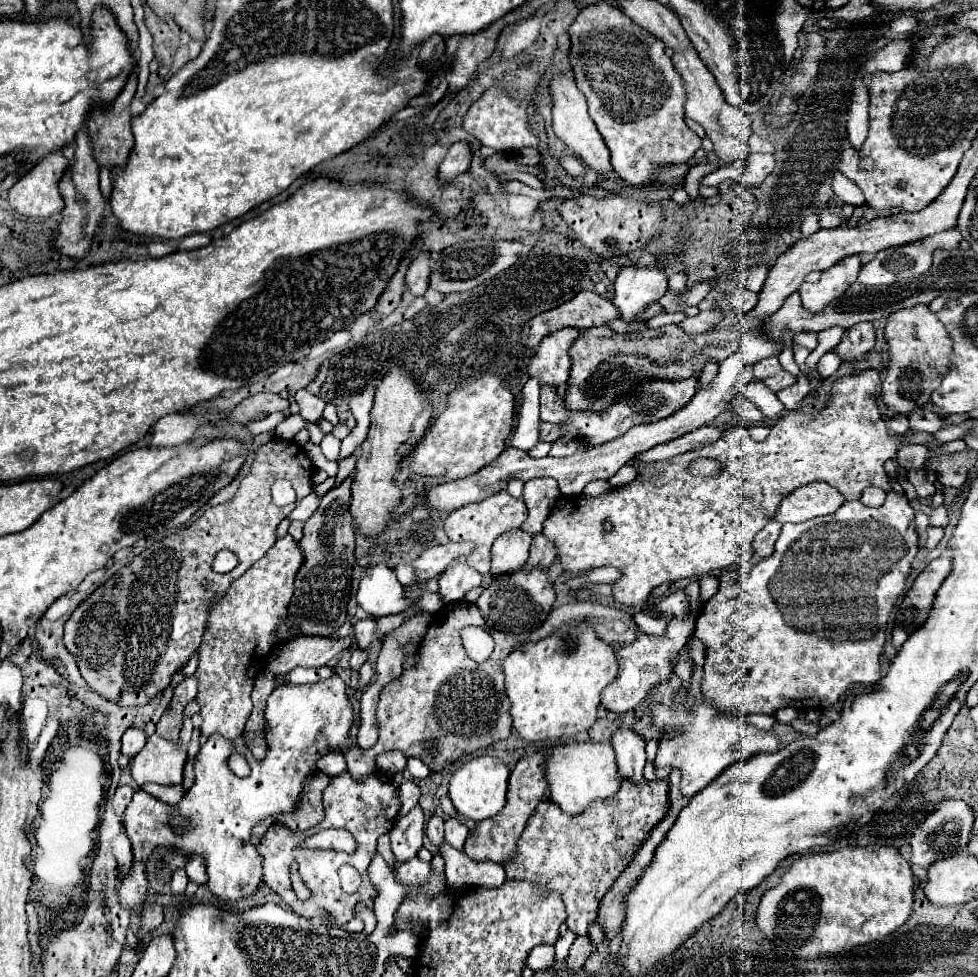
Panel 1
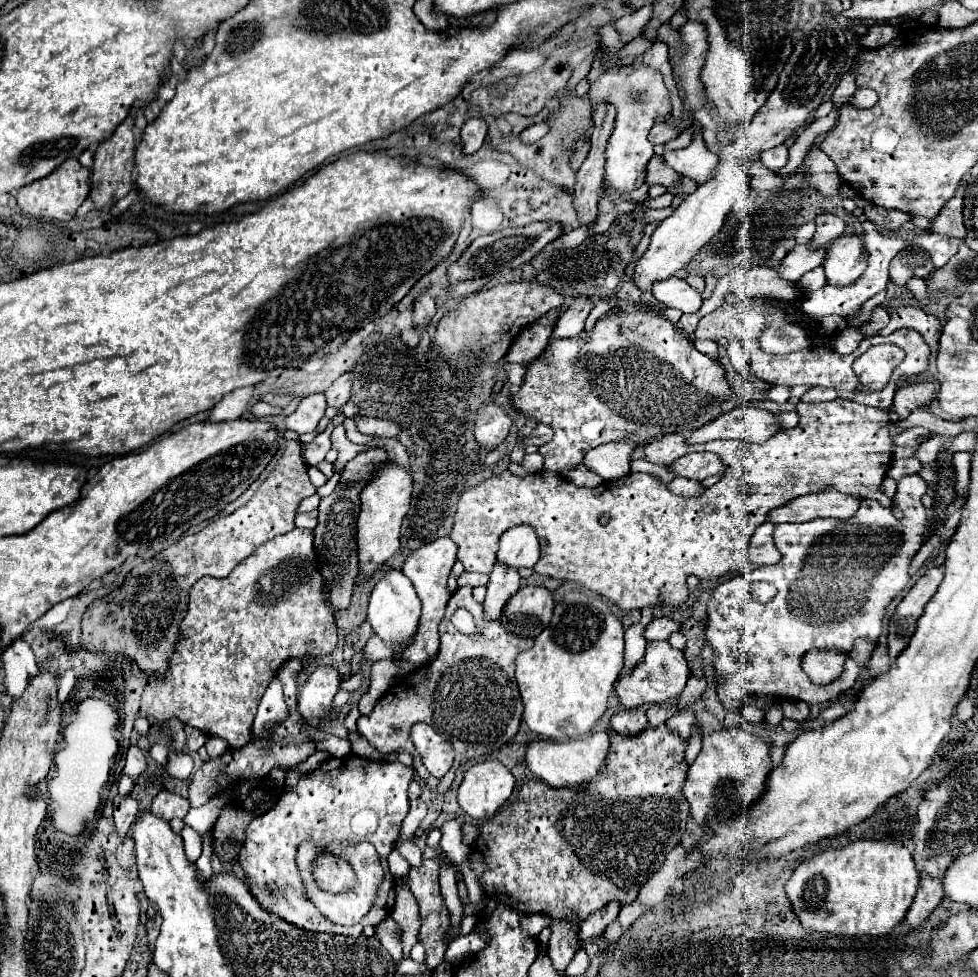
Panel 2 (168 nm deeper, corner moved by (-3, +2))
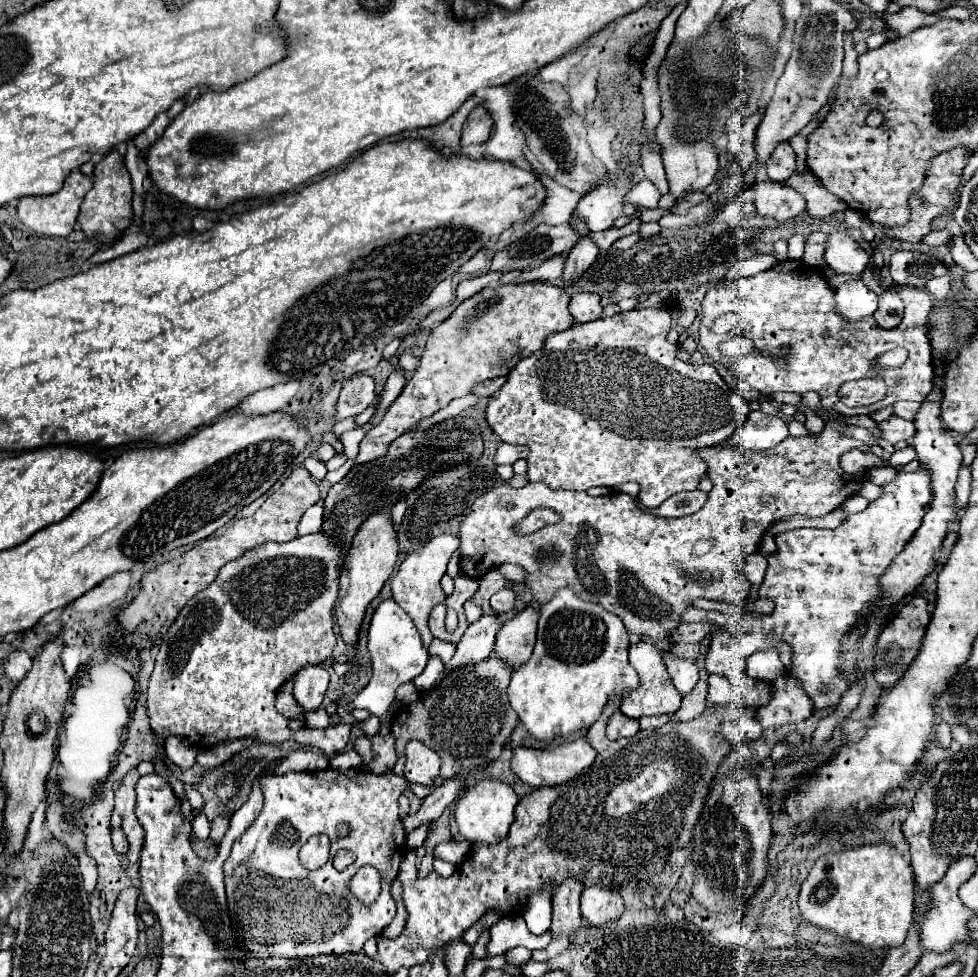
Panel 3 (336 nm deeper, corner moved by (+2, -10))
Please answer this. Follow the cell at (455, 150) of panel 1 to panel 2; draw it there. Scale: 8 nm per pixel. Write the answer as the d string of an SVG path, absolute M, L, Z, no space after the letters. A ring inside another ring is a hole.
M471 117L465 121L461 129L461 143L463 143L463 153L471 155L477 149L481 149L483 139L487 135L487 123L481 117Z

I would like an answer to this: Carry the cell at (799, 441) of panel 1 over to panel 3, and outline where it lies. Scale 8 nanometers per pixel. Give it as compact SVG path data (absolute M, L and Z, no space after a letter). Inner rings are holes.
M822 409L818 411L818 417L824 421L824 429L816 435L804 435L804 437L786 437L782 443L778 443L776 447L768 449L768 451L744 451L740 447L724 447L724 445L716 445L716 447L704 447L704 449L698 449L696 455L700 459L704 459L704 463L708 465L708 479L712 481L712 491L708 493L708 503L696 511L694 515L688 515L688 517L680 517L680 519L664 519L664 517L658 517L658 515L652 515L652 513L646 513L642 511L636 503L634 503L634 497L628 495L628 493L608 493L608 495L602 495L602 497L590 497L586 491L554 491L550 487L546 487L544 483L528 483L526 487L512 487L510 483L502 483L500 487L480 495L474 505L470 507L470 513L464 515L462 523L460 523L460 533L458 533L458 539L460 539L460 573L466 575L466 577L472 577L472 579L480 579L486 571L490 571L492 567L498 567L502 563L514 563L514 565L522 565L526 571L528 571L528 579L526 579L526 585L530 587L534 599L538 603L548 603L556 591L568 587L572 589L580 599L584 601L594 601L598 605L602 605L606 611L618 615L624 623L624 627L630 631L630 633L638 633L638 635L648 635L652 637L654 641L658 641L662 647L658 647L660 651L670 651L672 643L668 643L668 635L680 625L680 615L682 611L690 605L690 601L694 597L704 597L704 599L710 599L710 601L744 601L748 595L750 595L750 583L744 575L744 559L752 553L752 551L758 551L758 545L760 545L760 539L764 535L764 531L770 527L770 523L774 523L774 519L782 519L786 515L796 515L796 513L802 513L802 515L810 515L810 517L818 517L818 515L826 515L830 511L834 511L836 507L840 507L848 497L856 495L862 487L862 483L866 481L866 471L864 473L846 473L842 467L840 467L840 457L846 453L846 451L852 451L852 449L858 449L862 453L870 453L872 449L848 435L842 433L842 427L846 423L838 421L838 419L830 419L830 411L828 409ZM538 507L546 507L546 509L554 509L560 519L558 523L554 525L546 525L542 529L538 529L536 533L530 533L530 535L518 535L516 533L516 523L522 521L532 509L538 509ZM596 567L598 571L602 573L604 579L596 579Z

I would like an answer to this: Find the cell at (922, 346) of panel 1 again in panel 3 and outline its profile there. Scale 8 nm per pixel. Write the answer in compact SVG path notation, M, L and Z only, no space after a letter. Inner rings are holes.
M892 415L888 420L878 424L877 427L882 431L882 437L892 445L908 441L916 433L912 421L902 419L896 415Z

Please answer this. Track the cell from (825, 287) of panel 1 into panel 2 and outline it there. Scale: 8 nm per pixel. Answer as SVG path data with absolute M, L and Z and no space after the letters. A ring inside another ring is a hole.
M845 231L847 235L837 237L829 247L825 255L825 273L827 273L827 283L845 287L859 279L865 271L867 257L865 255L865 243L863 237L857 235L855 231Z

